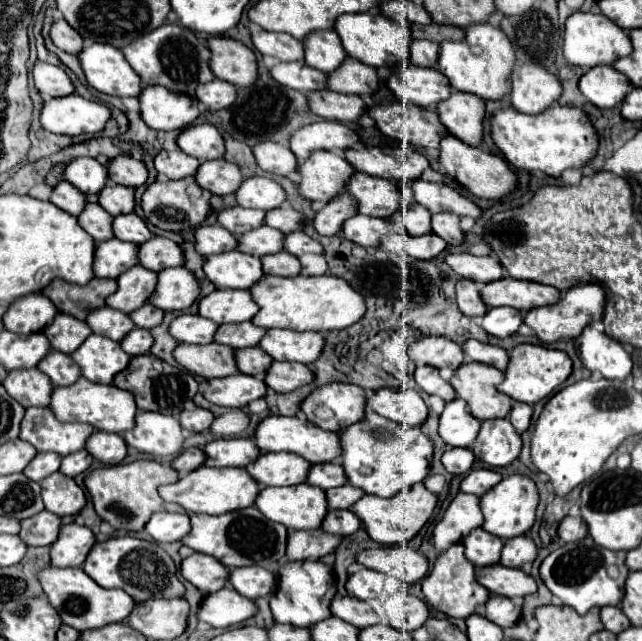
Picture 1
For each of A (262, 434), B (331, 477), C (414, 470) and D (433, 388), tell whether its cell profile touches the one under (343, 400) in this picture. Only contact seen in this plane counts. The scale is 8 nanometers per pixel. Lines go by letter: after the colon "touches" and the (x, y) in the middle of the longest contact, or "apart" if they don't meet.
A: touches (319, 426)
B: apart
C: touches (354, 424)
D: apart

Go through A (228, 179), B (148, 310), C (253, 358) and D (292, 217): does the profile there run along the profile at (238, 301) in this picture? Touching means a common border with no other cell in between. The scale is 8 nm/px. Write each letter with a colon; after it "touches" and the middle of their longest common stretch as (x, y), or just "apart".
A: apart
B: apart
C: apart
D: apart

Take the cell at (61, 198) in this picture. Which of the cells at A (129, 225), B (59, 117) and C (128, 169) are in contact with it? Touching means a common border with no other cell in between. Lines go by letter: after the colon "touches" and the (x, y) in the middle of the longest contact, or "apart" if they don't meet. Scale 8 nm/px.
A: apart
B: apart
C: apart

